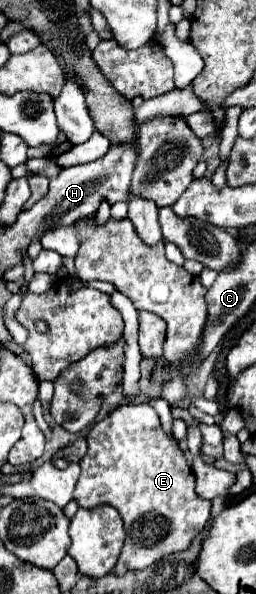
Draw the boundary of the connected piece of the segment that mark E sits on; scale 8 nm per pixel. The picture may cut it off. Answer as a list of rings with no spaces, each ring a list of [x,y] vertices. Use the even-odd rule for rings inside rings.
[[[129,405],[113,409],[105,419],[95,423],[87,435],[89,451],[81,461],[81,475],[73,491],[73,499],[83,509],[93,509],[99,505],[111,505],[119,511],[125,523],[125,543],[119,561],[113,569],[115,575],[125,575],[127,571],[145,569],[165,555],[175,551],[185,551],[189,543],[203,531],[209,521],[211,503],[195,493],[195,475],[187,465],[185,453],[177,443],[161,429],[157,411],[151,405]]]

